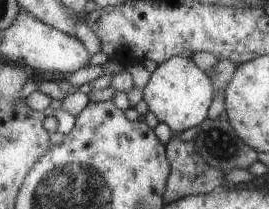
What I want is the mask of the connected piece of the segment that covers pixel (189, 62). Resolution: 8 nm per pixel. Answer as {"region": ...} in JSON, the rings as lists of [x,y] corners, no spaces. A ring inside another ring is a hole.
{"region":[[[177,55],[158,64],[142,91],[148,110],[155,114],[160,123],[167,124],[175,134],[180,134],[188,128],[199,126],[207,118],[209,104],[215,96],[213,87],[209,76],[195,66],[192,58]]]}

